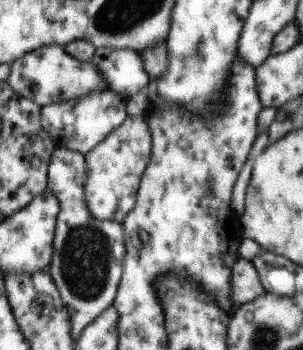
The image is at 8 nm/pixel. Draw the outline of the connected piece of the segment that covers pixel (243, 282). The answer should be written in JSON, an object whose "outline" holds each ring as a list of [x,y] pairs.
{"outline":[[[238,259],[230,276],[230,288],[232,288],[232,305],[245,304],[256,300],[258,296],[267,291],[260,282],[260,276],[251,261]]]}

